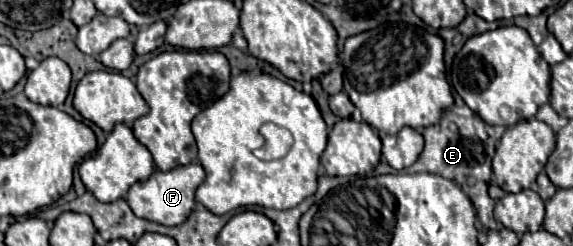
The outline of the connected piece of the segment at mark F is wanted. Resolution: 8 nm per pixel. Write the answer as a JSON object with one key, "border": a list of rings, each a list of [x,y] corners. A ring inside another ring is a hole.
{"border":[[[200,163],[182,165],[182,167],[176,167],[166,173],[156,169],[148,181],[142,181],[142,183],[136,183],[130,187],[126,201],[136,217],[142,217],[142,219],[148,219],[148,221],[154,221],[160,225],[180,225],[182,221],[186,221],[186,217],[194,209],[194,193],[198,189],[198,185],[204,181],[204,177],[206,177],[206,173]]]}

